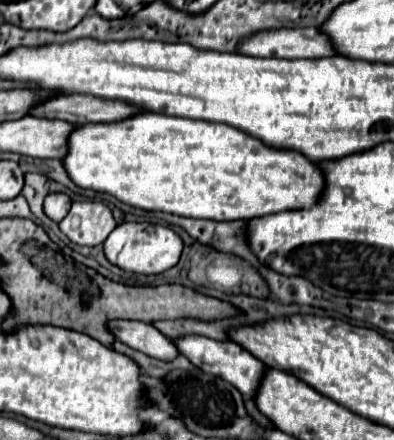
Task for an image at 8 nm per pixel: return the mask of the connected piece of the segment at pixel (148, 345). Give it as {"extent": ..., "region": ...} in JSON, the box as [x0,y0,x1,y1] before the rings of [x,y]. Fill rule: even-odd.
{"extent":[108,321,178,361],"region":[[[116,321],[116,323],[108,323],[108,327],[112,327],[112,335],[116,341],[122,341],[132,349],[142,351],[148,357],[156,357],[162,361],[172,361],[174,357],[178,357],[174,343],[148,323]]]}

